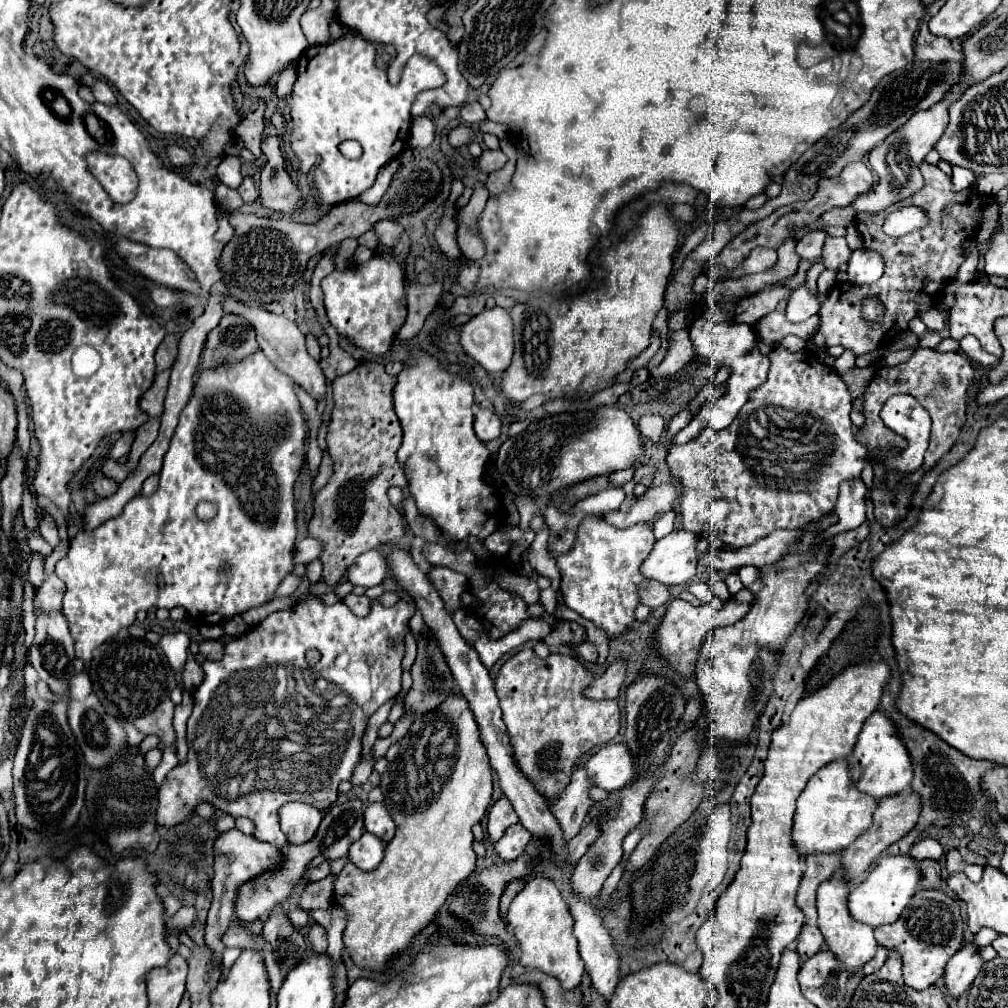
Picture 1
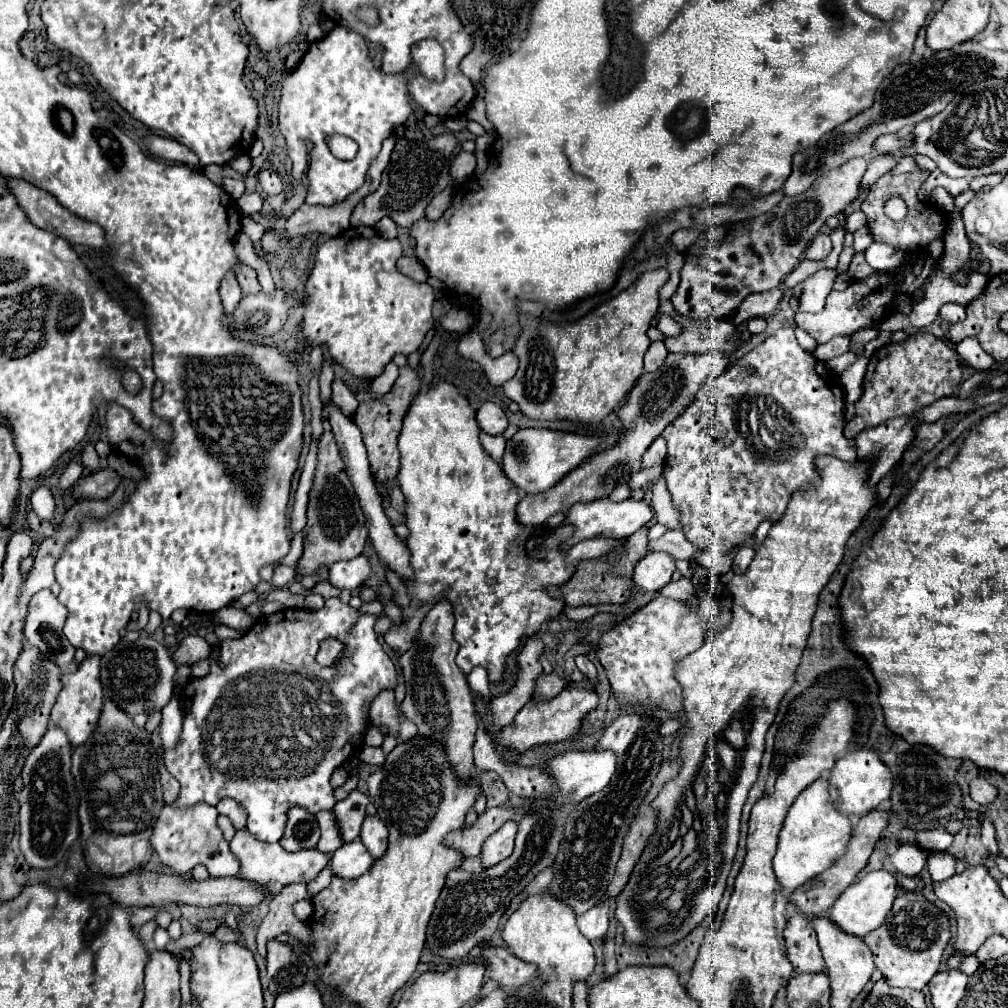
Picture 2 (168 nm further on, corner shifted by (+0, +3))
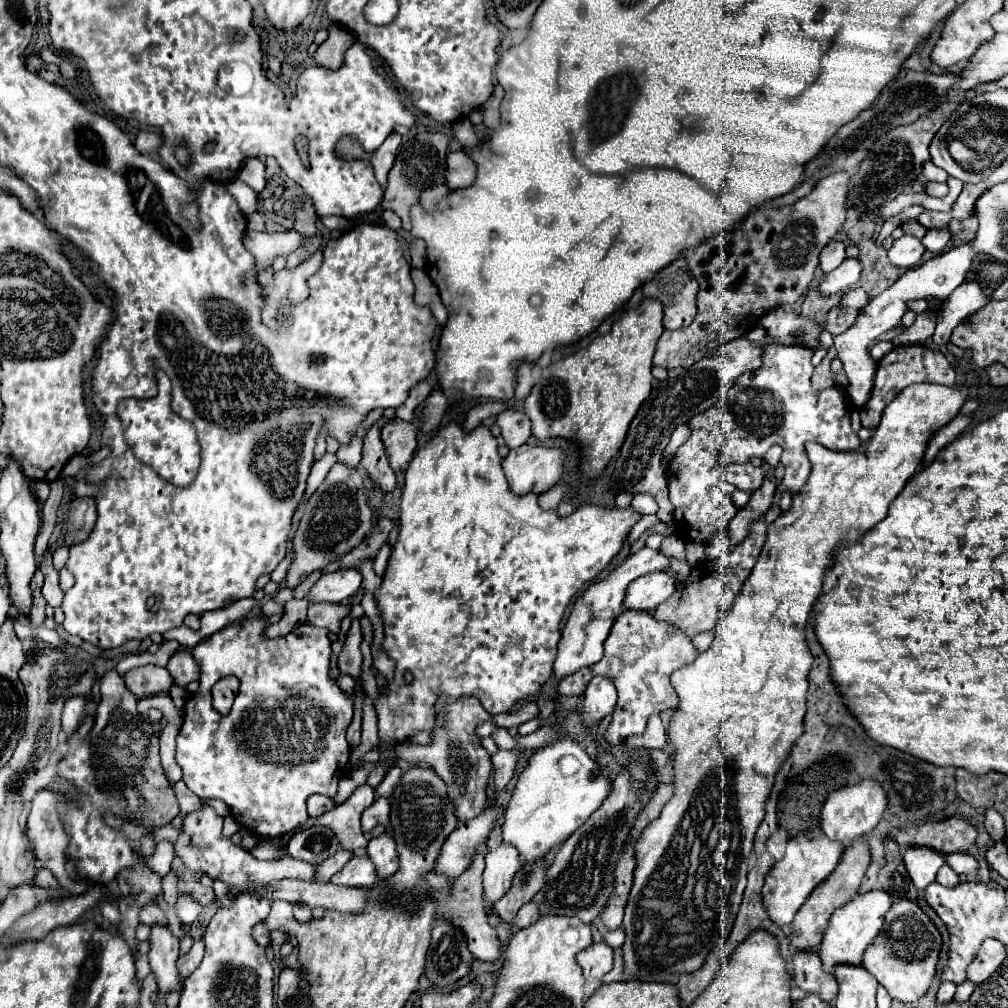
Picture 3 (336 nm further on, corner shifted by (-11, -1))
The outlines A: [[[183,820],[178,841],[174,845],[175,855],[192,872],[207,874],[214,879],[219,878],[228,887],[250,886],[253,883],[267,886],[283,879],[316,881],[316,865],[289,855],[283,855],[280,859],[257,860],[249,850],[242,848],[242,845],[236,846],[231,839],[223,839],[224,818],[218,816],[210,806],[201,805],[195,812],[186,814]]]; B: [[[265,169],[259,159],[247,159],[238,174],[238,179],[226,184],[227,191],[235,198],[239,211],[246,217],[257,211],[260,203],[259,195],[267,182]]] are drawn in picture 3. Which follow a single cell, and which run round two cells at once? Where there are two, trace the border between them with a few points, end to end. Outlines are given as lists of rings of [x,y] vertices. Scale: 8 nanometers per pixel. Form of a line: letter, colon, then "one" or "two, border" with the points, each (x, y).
A: one
B: two, border (237, 179), (243, 181), (258, 195)

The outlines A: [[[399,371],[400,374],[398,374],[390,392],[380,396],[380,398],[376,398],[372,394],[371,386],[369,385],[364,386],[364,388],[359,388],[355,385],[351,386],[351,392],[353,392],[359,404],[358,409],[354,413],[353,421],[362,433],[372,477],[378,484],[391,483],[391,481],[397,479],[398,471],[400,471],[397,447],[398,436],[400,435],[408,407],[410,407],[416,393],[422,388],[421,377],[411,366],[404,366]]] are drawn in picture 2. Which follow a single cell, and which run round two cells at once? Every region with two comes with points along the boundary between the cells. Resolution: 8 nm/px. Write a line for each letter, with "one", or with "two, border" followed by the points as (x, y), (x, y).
A: one

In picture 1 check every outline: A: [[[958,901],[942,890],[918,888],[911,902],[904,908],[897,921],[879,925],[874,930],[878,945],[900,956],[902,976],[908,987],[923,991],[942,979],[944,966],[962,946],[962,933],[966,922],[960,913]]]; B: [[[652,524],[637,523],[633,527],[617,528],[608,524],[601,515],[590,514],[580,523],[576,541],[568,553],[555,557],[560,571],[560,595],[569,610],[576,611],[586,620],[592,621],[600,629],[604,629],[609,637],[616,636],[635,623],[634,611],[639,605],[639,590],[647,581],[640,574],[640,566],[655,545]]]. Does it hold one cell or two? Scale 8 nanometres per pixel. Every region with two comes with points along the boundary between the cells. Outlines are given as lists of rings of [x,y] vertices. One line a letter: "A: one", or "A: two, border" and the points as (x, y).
A: one
B: one

